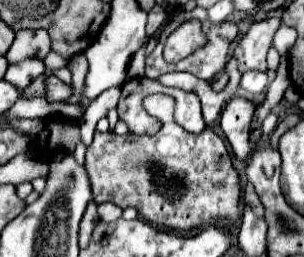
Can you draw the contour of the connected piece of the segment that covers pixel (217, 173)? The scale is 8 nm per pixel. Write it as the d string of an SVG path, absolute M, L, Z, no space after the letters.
M154 93L144 99L144 109L162 121L162 129L154 135L154 145L128 145L116 133L94 133L94 141L86 151L86 169L92 181L94 201L106 203L112 201L114 205L126 209L134 207L144 221L154 223L158 227L170 227L178 231L190 231L200 225L208 225L214 221L232 221L236 223L242 215L240 211L240 177L238 171L232 167L230 153L222 141L210 127L202 133L188 133L180 125L174 123L174 97Z

